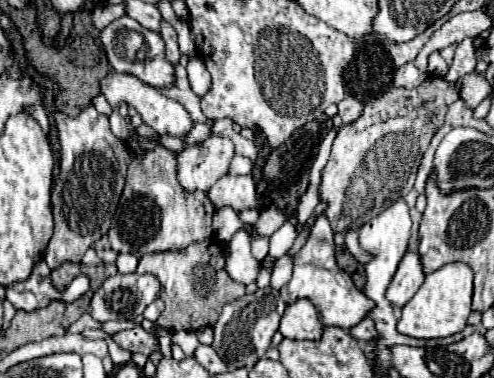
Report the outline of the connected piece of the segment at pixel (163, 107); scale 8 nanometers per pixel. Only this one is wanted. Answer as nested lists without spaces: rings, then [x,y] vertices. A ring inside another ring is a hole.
[[[110,72],[102,82],[100,82],[102,94],[106,96],[106,100],[112,104],[113,112],[109,116],[110,128],[113,134],[123,141],[127,141],[130,137],[129,130],[122,116],[118,112],[118,102],[126,100],[130,106],[134,106],[138,110],[138,114],[142,116],[144,124],[152,126],[158,134],[168,134],[168,136],[186,136],[194,122],[190,118],[190,114],[186,112],[186,108],[182,104],[178,104],[172,98],[166,98],[162,92],[154,90],[152,86],[146,86],[144,82],[138,82],[138,78],[130,76],[130,74],[118,74],[118,72]]]

